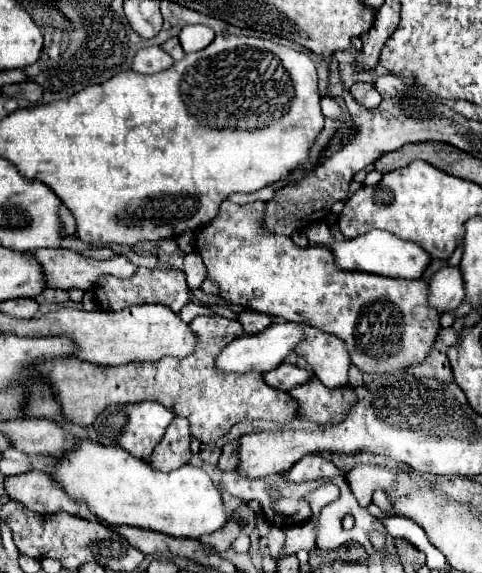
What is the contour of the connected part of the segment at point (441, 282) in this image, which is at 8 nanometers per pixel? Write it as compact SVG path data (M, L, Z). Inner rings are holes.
M459 266L441 268L429 282L429 304L439 312L455 310L465 294L463 294L463 278L459 274Z

